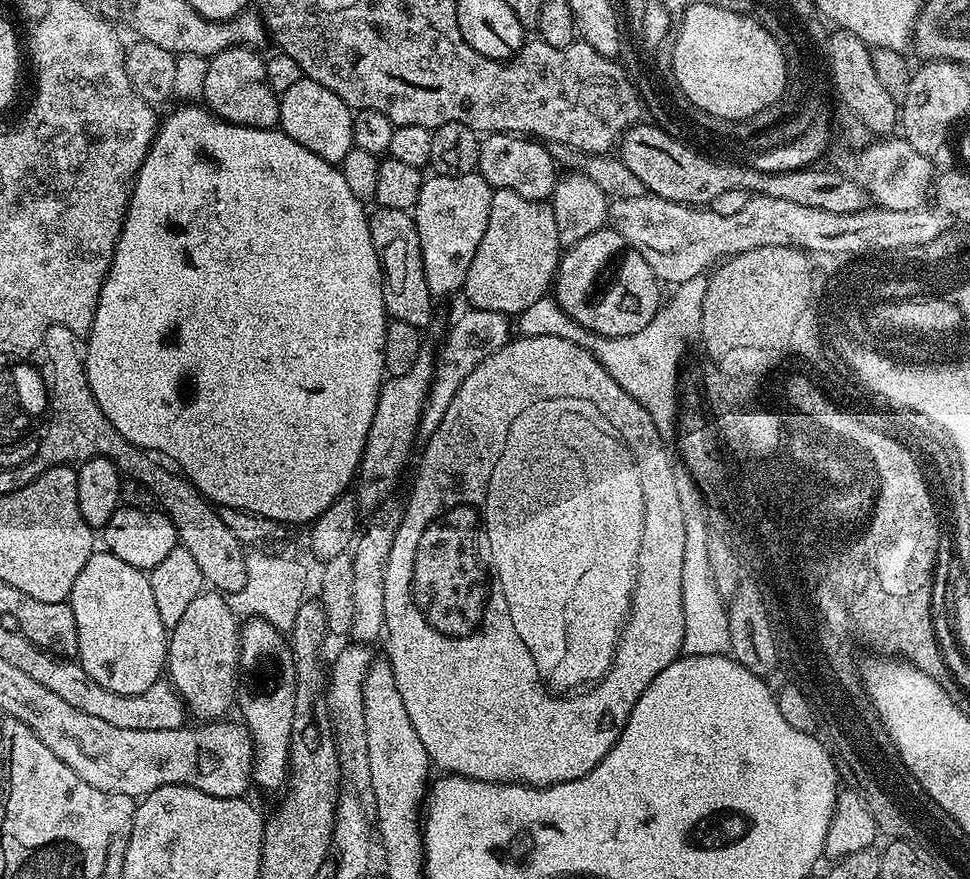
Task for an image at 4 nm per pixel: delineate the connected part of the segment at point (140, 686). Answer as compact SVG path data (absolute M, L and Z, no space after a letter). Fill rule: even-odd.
M93 551L86 566L82 566L82 574L78 574L74 582L70 603L74 622L78 622L78 663L90 678L94 678L94 682L98 682L98 686L106 686L106 690L114 690L114 694L133 696L142 694L142 690L150 690L150 686L162 679L168 662L170 632L158 614L154 590L150 590L150 582L141 569L130 566L130 562L122 562L122 558L113 552Z

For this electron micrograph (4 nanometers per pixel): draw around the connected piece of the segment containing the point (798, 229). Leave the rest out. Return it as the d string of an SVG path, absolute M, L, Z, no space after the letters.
M645 194L638 198L612 200L610 224L622 238L626 238L630 247L644 255L644 260L656 271L657 280L678 286L690 278L705 275L713 265L727 257L754 250L756 244L794 243L821 249L883 250L937 242L945 235L943 232L948 224L944 220L947 219L940 209L928 209L924 206L912 210L877 207L876 212L830 214L830 210L813 210L810 206L785 202L783 198L752 194L738 214L714 214L700 206Z

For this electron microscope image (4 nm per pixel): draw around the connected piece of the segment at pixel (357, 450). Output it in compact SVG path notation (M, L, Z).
M184 102L176 107L180 108L174 109L165 120L163 117L159 121L154 142L138 170L135 184L132 185L132 197L128 199L124 225L112 255L110 270L104 279L102 294L98 298L98 306L94 310L92 329L86 333L86 347L82 352L86 378L90 382L90 390L98 402L102 414L106 414L106 418L110 418L110 426L114 426L114 430L118 430L118 434L122 434L122 438L126 438L131 444L136 444L139 448L147 448L171 461L183 475L192 481L192 485L204 495L205 500L220 508L239 508L255 515L264 515L266 518L279 520L285 526L304 523L307 525L319 518L322 510L326 510L326 506L330 506L330 502L334 502L339 496L345 495L349 491L350 485L355 481L360 467L360 459L366 446L366 438L370 434L370 426L374 422L374 410L378 406L380 389L386 379L384 339L390 317L384 308L384 275L380 269L380 259L374 250L374 242L370 238L369 213L364 212L365 201L354 198L350 185L346 183L346 178L342 178L337 165L318 158L318 154L310 154L310 150L306 150L306 146L298 146L298 142L294 142L294 138L281 132L279 127L251 128L241 124L231 124L218 119L215 114L208 111L207 107L196 102Z

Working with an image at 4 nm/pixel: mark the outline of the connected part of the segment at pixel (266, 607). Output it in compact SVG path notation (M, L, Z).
M252 548L245 553L248 562L248 584L241 591L233 592L229 595L229 604L239 617L266 620L280 631L291 631L295 615L298 614L298 609L307 595L306 588L308 586L308 570L298 560L286 558L284 556L276 556L262 551L266 550Z

